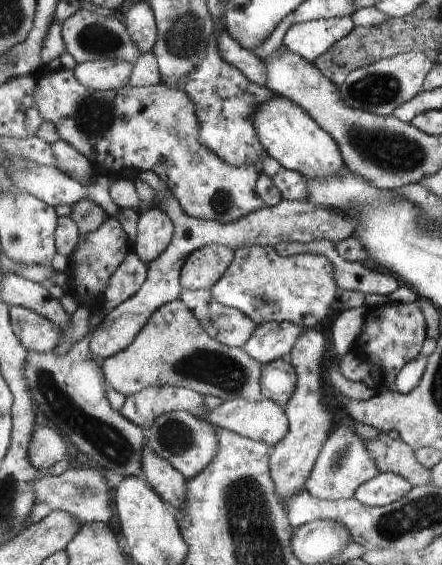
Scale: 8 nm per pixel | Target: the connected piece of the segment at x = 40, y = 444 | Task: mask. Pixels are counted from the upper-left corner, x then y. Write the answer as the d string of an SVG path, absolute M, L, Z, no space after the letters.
M37 425L29 446L29 460L41 471L46 472L53 464L67 460L67 444L63 440L61 431L55 427L47 428Z

